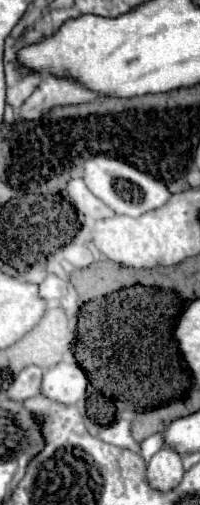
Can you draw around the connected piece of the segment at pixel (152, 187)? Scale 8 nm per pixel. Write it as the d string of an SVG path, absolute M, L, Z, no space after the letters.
M91 156L85 160L85 174L83 180L87 184L87 188L99 198L103 200L113 212L117 214L125 214L125 216L141 216L153 208L163 206L169 200L169 190L163 182L151 178L149 174L139 172L135 166L129 166L117 158L111 156Z

